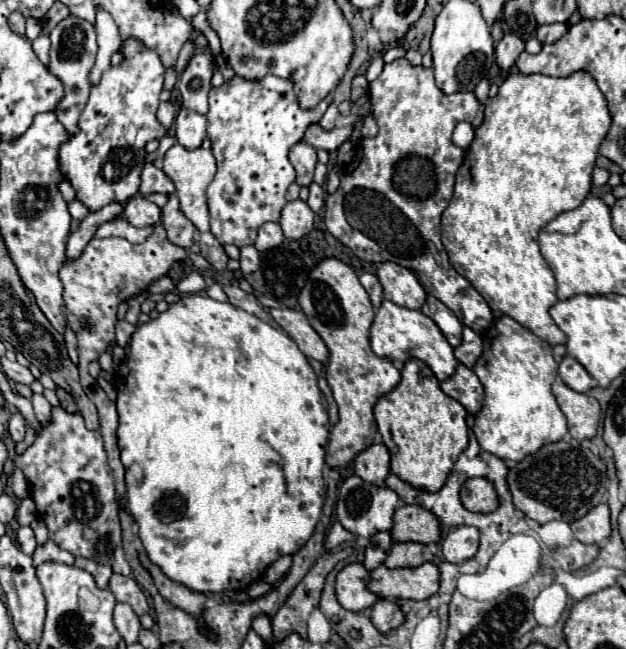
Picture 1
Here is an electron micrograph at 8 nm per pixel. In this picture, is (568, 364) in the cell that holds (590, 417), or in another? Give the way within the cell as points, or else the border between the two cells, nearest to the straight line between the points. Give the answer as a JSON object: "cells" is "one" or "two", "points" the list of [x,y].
{"cells":"two","points":[[559,376],[562,378],[562,381],[564,381],[564,383],[568,387],[570,387],[570,389],[573,389],[578,393],[589,394]]}

